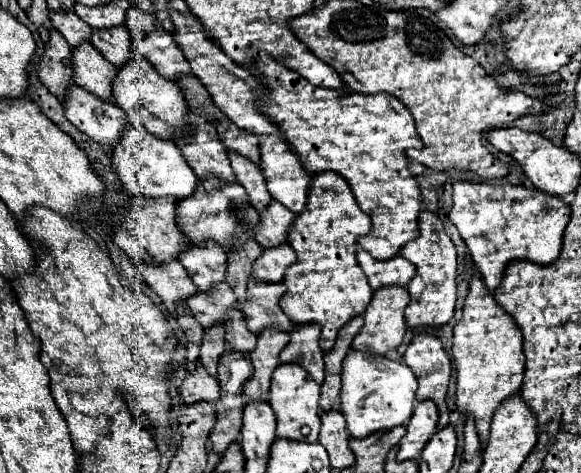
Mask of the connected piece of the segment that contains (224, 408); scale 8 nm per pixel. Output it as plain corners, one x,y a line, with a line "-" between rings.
222,391
224,395
218,399
216,409
218,409
218,419
214,429
210,431
210,441
212,449
218,455
224,455
230,443
236,441
242,425
242,409
238,409
238,399
234,399
230,393

